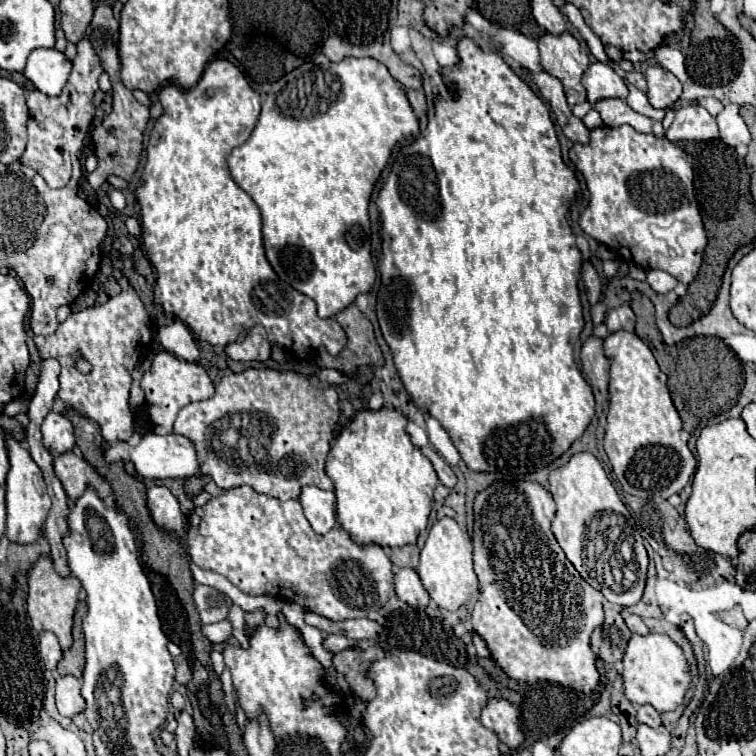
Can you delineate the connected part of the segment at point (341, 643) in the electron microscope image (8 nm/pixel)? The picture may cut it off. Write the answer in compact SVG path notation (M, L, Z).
M327 635L323 647L325 647L327 651L331 651L331 653L339 653L339 651L343 651L343 649L347 649L347 647L359 647L359 645L361 645L359 641L349 639L349 637L345 637L345 635Z

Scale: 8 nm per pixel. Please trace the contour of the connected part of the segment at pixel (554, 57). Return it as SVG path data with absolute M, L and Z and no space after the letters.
M547 33L539 39L539 51L543 69L563 83L569 107L585 101L587 91L581 85L581 75L589 65L587 49L583 49L581 43L571 33L563 35Z

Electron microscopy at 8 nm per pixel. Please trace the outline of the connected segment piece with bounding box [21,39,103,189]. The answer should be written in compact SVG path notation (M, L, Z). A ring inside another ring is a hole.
M83 39L81 43L77 43L77 59L73 61L69 83L65 85L59 97L47 97L41 91L27 93L31 119L29 119L29 141L21 157L21 163L35 169L53 189L65 187L71 179L71 161L81 151L95 115L95 107L91 101L101 73L103 65L99 55L95 53L91 41Z

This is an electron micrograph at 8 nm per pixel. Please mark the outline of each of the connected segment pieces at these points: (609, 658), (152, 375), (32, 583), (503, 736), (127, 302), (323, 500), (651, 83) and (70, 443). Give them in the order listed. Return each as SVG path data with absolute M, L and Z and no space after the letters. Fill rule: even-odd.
M605 609L605 623L593 633L591 647L597 657L601 657L607 665L613 665L623 659L625 647L631 639L631 631L627 629L619 609Z
M161 351L161 353L155 355L151 369L141 379L141 387L145 391L145 399L147 399L147 405L149 405L153 431L159 433L159 435L173 433L173 419L177 417L177 411L181 407L185 407L187 403L193 403L193 401L209 399L209 395L213 395L213 391L215 391L209 375L205 373L205 369L201 365L189 363L185 359L179 361L169 351Z
M39 557L39 561L31 567L29 573L29 617L33 629L43 635L45 631L55 633L59 639L59 645L63 651L67 651L73 643L71 639L71 625L73 625L73 613L77 605L77 593L81 589L81 581L75 577L59 577L53 569L53 561L49 557Z
M491 699L481 713L481 723L491 729L509 749L517 749L525 741L519 725L519 709L505 699Z
M125 277L119 279L121 285L121 293L111 297L106 303L97 305L97 307L89 307L83 311L73 313L65 323L59 325L59 329L45 337L45 343L39 347L41 359L57 359L61 365L61 373L59 373L59 391L57 391L57 399L61 399L61 403L65 403L65 407L75 409L77 413L81 413L83 417L95 421L101 429L101 435L105 441L109 443L117 443L117 441L127 441L133 433L133 413L129 407L129 389L131 389L131 371L135 367L135 363L139 361L139 357L143 355L143 351L151 345L153 339L153 329L151 329L151 319L149 313L145 311L139 295L135 293L135 289L129 285L129 281ZM75 355L85 357L91 365L93 371L83 375L75 369Z
M301 487L299 503L307 521L311 523L315 533L325 535L337 525L335 517L335 495L333 491L323 491L319 487Z
M649 65L645 71L645 79L647 79L647 97L655 109L665 109L681 97L681 83L671 71L659 65Z
M49 411L41 431L43 431L45 447L49 447L53 453L67 453L75 447L73 423L61 411Z

